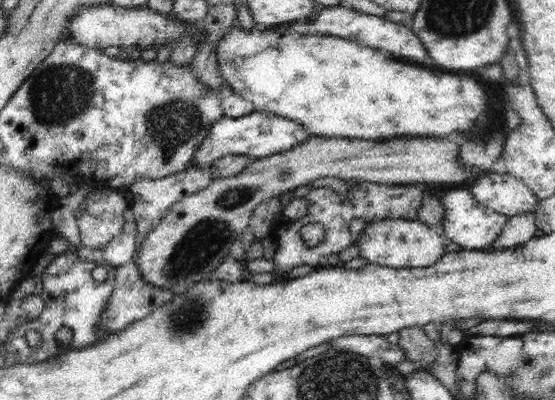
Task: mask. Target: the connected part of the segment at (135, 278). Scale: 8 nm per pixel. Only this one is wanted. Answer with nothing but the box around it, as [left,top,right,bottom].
[98,254,174,333]

